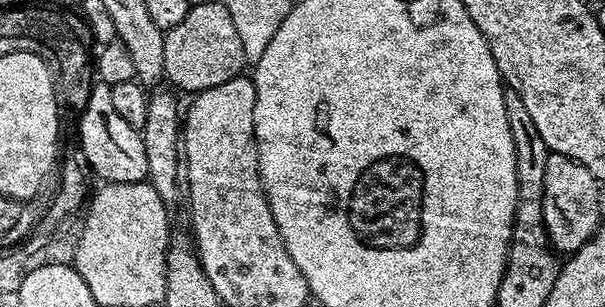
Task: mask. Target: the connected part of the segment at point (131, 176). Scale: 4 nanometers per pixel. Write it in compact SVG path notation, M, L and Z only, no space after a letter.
M96 83L91 86L89 99L79 110L80 149L88 160L88 165L107 183L138 183L148 176L146 147L143 146L141 130L130 127L118 116L114 98L110 96L111 85Z

